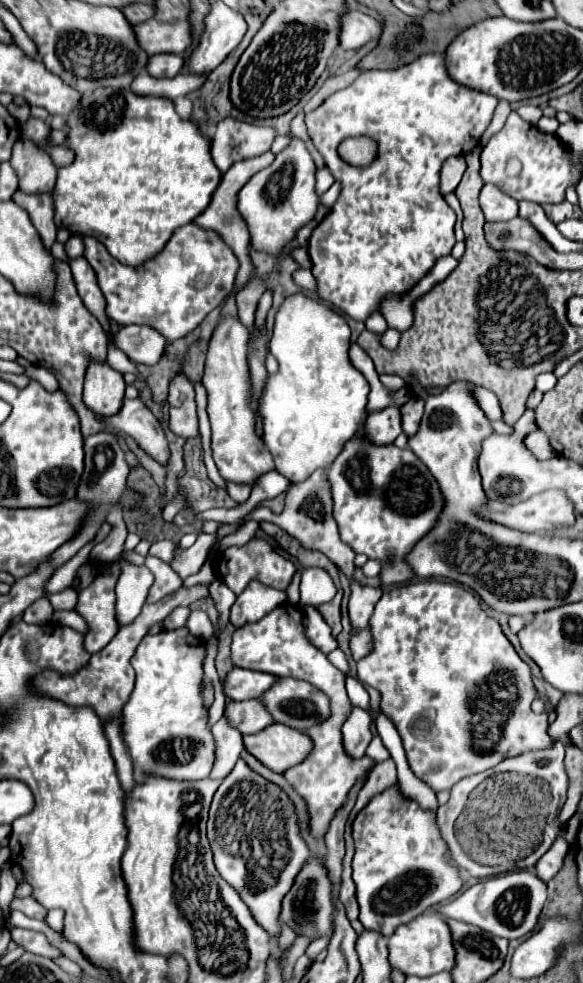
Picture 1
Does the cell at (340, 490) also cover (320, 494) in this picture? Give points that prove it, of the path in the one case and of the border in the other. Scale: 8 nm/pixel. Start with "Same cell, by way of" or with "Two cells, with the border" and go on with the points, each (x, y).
Two cells, with the border (326, 469), (327, 480), (330, 484), (333, 499), (333, 518), (337, 523), (341, 540), (356, 555)

